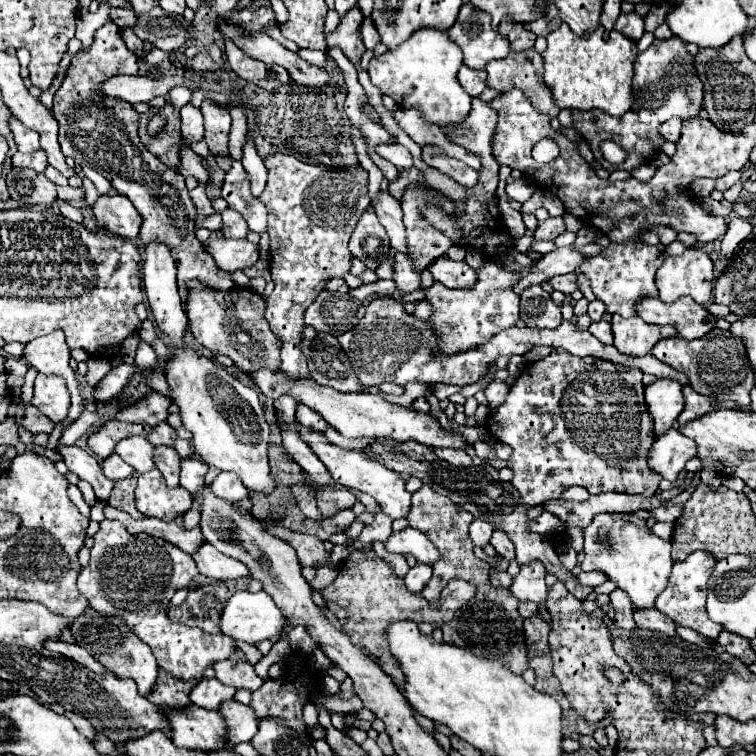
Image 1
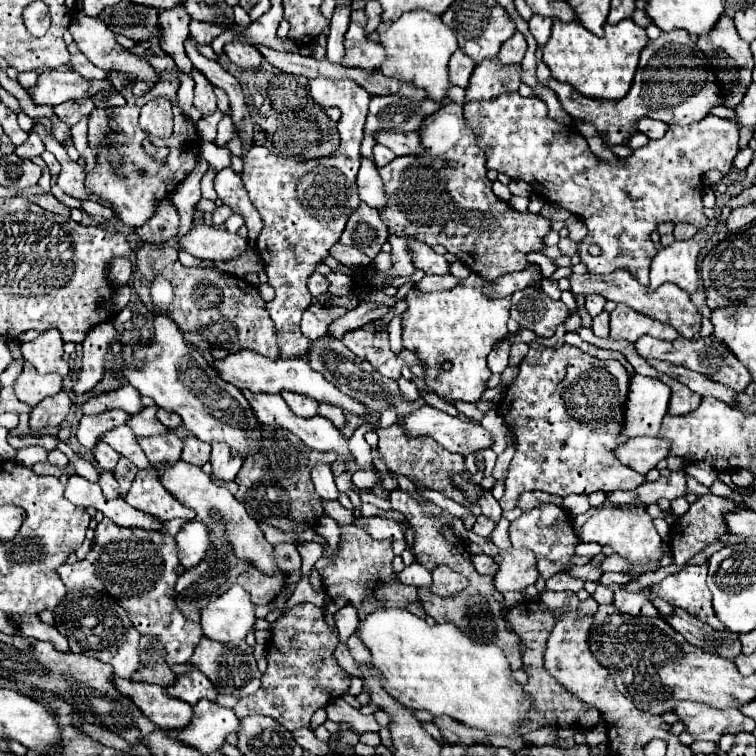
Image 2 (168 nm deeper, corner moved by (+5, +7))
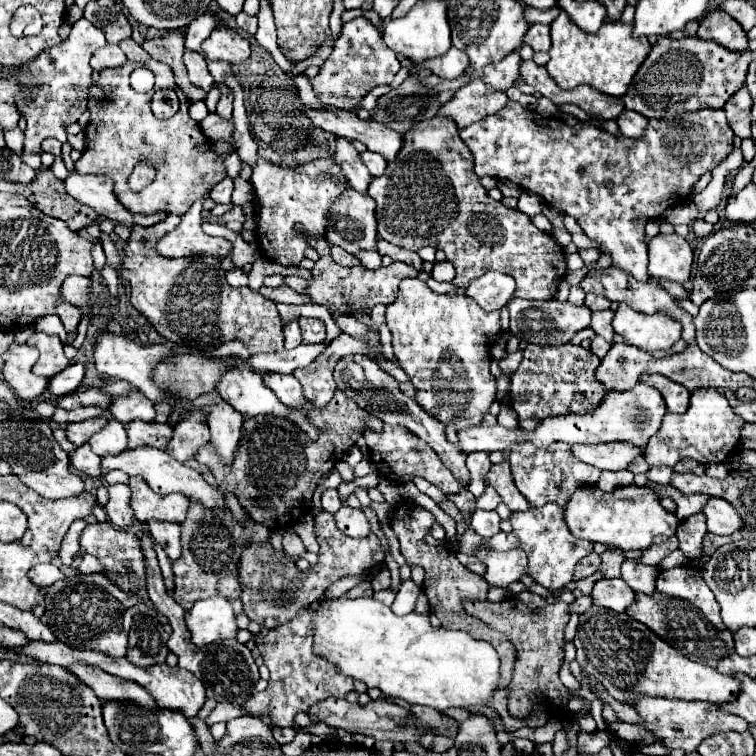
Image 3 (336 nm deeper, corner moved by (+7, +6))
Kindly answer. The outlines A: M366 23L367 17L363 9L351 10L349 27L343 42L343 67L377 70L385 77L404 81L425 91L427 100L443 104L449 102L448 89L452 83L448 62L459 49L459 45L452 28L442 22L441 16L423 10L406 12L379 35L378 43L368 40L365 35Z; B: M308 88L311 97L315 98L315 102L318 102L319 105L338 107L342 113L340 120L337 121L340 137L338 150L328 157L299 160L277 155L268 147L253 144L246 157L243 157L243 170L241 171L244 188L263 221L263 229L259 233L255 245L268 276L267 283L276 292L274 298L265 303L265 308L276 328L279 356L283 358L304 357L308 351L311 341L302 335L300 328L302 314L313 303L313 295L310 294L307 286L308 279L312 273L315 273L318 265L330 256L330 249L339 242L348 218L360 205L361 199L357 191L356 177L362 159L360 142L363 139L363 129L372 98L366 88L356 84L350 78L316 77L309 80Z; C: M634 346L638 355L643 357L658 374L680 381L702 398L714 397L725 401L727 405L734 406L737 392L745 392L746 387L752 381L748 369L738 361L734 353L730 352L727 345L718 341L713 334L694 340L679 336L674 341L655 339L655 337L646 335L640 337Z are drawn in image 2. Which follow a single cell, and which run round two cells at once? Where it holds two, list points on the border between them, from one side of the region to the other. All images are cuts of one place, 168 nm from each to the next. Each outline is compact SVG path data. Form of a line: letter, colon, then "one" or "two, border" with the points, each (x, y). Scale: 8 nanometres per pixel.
A: two, border (379, 42), (384, 50), (384, 59), (377, 69)
B: one
C: two, border (645, 360), (647, 358), (660, 359), (683, 365), (732, 388), (736, 392)

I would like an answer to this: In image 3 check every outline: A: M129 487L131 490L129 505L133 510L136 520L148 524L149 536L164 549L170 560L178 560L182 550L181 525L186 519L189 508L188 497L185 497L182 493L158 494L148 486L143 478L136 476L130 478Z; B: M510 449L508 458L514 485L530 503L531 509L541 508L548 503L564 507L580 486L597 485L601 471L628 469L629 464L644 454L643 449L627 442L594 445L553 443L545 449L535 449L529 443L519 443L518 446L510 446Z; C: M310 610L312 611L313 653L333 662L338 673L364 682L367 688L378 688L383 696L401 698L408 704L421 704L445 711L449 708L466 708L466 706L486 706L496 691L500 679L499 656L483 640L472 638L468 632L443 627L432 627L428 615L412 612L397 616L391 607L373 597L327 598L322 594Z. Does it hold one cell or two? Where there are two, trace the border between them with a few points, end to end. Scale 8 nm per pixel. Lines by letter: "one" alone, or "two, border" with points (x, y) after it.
A: two, border (146, 522), (152, 519), (160, 519), (181, 524)
B: two, border (571, 445), (570, 450), (574, 456), (601, 470)
C: one

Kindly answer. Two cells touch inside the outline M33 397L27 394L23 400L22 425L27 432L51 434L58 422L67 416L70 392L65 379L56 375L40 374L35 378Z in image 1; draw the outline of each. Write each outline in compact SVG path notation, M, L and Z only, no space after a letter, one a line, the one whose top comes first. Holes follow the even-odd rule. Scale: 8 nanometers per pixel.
M39 373L34 383L30 403L55 424L64 420L70 406L70 392L65 379L61 376Z
M27 394L24 404L24 416L22 416L22 425L27 432L31 434L38 434L44 432L45 434L51 434L53 428L55 428L55 422L51 419L47 419L47 416L40 412L36 406L31 404L31 394Z

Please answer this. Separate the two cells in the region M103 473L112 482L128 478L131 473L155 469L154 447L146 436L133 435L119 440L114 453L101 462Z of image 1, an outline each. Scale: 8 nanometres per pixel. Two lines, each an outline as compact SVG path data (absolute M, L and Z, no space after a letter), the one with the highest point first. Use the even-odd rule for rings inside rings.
M133 435L119 440L114 453L118 454L122 460L134 468L134 471L139 473L155 469L154 447L146 436Z
M112 453L110 456L103 459L101 465L105 476L111 479L114 483L115 481L128 478L131 476L131 473L134 472L134 468L122 460L116 453Z

